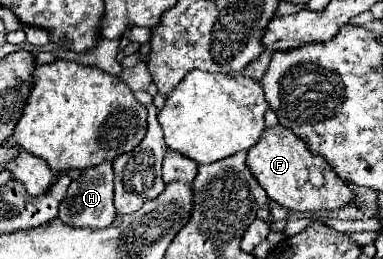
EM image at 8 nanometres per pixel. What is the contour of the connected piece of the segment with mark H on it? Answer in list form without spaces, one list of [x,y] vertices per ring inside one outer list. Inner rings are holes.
[[[101,163],[81,171],[81,177],[69,185],[69,191],[59,207],[59,219],[69,227],[109,227],[115,219],[113,207],[113,167]]]

